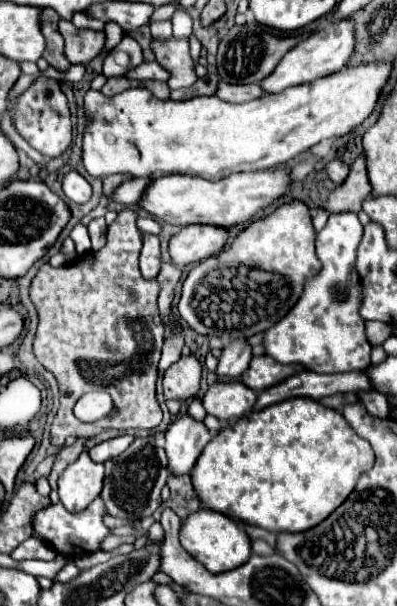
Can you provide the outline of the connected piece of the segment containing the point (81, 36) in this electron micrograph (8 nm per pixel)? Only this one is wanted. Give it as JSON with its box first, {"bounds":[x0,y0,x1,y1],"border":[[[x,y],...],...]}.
{"bounds":[59,20,105,66],"border":[[[67,20],[59,22],[59,32],[65,40],[65,58],[71,64],[87,66],[103,50],[103,44],[105,44],[103,32],[79,30]]]}

